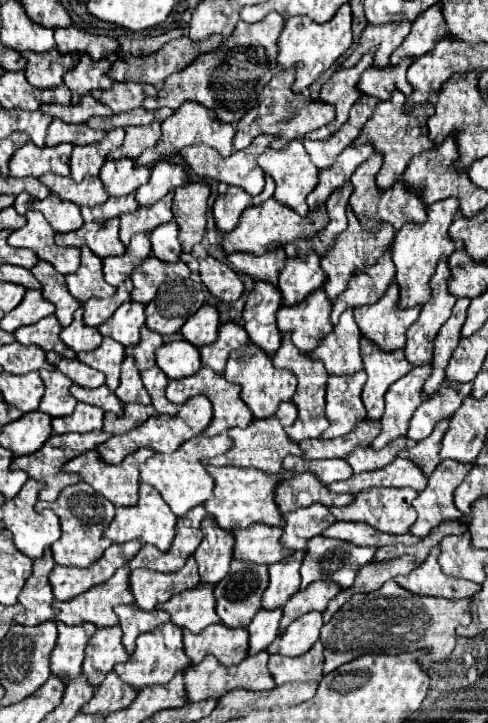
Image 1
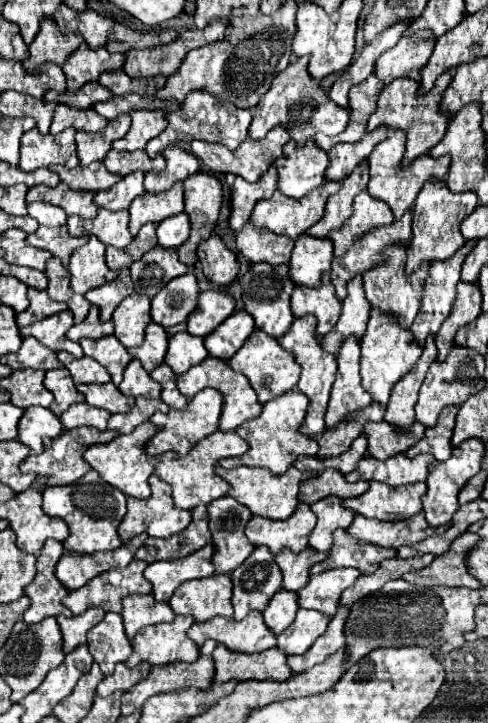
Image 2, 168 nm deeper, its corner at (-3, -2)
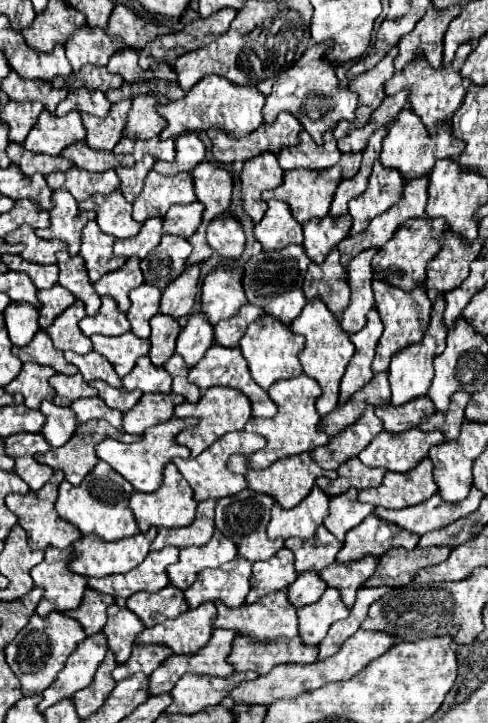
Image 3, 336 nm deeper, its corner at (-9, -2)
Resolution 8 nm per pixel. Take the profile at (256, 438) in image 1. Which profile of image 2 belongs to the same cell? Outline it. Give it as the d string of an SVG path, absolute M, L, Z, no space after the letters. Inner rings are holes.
M289 391L269 403L263 405L263 411L257 419L243 423L241 427L237 427L237 435L241 435L247 443L249 443L249 451L241 457L233 457L233 459L221 459L219 465L225 469L233 469L239 465L245 467L265 467L275 475L281 475L285 469L289 469L293 465L293 461L299 455L317 455L319 445L315 439L299 433L299 427L303 423L305 411L307 411L307 403L309 399L301 393L301 391Z

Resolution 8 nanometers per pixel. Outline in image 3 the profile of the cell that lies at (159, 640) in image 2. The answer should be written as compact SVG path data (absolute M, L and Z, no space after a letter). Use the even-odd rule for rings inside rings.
M207 601L175 619L167 619L155 627L143 629L135 643L163 643L169 645L173 653L197 653L207 645L215 617L217 607L215 603Z

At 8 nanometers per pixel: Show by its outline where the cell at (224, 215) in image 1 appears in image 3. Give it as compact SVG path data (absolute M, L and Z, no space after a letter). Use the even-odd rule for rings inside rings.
M263 153L247 159L241 171L243 209L251 215L253 223L259 223L267 211L267 201L261 199L265 189L275 189L283 183L283 169L279 167L275 153Z

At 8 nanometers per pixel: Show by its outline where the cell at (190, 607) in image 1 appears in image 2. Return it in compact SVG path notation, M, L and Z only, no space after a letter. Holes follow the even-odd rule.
M213 575L183 583L171 597L169 605L177 615L191 615L197 623L211 621L213 617L231 617L231 577Z

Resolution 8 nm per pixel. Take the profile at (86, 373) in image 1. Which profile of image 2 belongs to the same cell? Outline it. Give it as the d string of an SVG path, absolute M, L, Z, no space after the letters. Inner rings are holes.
M63 353L63 355L59 355L59 361L71 371L71 377L73 377L75 385L81 385L81 383L97 383L97 385L101 385L101 383L111 381L109 371L91 357L75 359L73 355Z

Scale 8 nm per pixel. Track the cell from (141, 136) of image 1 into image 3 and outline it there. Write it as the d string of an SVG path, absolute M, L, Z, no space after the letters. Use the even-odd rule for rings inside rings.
M137 95L127 113L127 137L151 139L157 137L167 121L157 113L157 95Z

